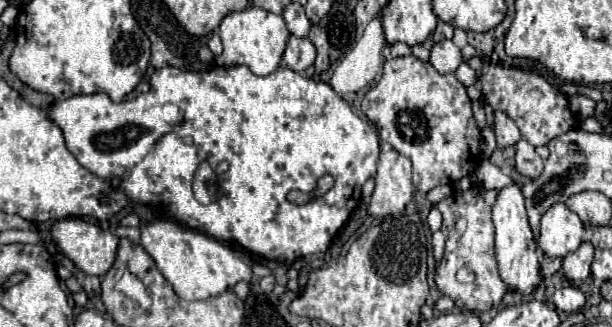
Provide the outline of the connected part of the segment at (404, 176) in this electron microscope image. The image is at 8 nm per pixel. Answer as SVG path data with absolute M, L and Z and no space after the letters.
M382 146L378 160L376 188L368 206L368 214L378 218L404 212L414 192L410 176L412 176L410 160L406 156L400 156L390 146Z

